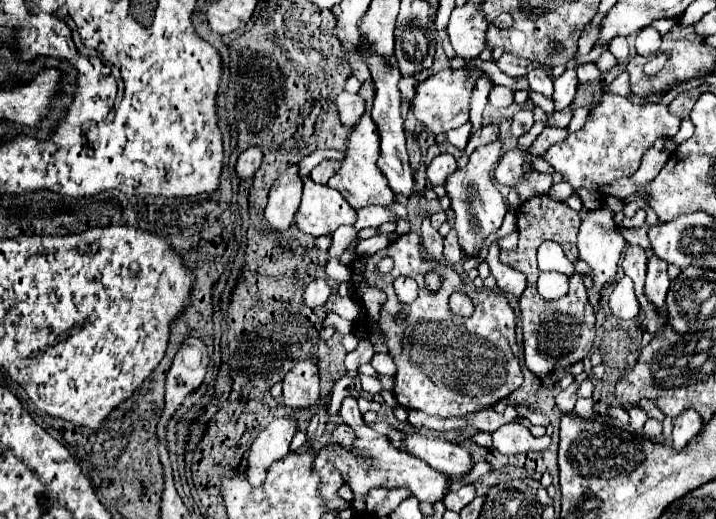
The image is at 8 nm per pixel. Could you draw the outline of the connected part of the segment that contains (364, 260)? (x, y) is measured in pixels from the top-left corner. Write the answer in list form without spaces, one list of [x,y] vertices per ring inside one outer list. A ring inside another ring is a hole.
[[[417,233],[401,235],[387,249],[381,249],[375,255],[357,257],[351,263],[351,271],[361,275],[367,285],[387,293],[387,301],[379,313],[379,327],[383,329],[389,355],[397,365],[393,393],[399,405],[445,419],[465,417],[481,409],[489,409],[523,383],[515,341],[515,313],[507,299],[487,291],[479,293],[475,287],[467,287],[467,283],[463,283],[451,267],[443,267],[437,261],[425,261],[421,257]],[[383,255],[393,257],[395,267],[387,277],[379,279],[373,269]],[[427,271],[437,271],[441,275],[441,287],[437,291],[429,291],[425,287]],[[399,275],[409,275],[419,285],[419,297],[411,305],[401,305],[393,293],[393,281]],[[455,291],[461,291],[471,299],[471,317],[461,317],[451,311],[449,297]],[[401,311],[405,311],[407,317],[401,325],[397,325],[395,315]]]

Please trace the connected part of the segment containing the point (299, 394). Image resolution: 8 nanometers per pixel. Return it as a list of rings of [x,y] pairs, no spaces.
[[[315,359],[299,361],[283,379],[283,403],[295,411],[311,409],[319,401],[319,375]]]

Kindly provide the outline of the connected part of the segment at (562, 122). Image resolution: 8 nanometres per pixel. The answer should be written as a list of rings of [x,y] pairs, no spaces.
[[[563,109],[563,111],[553,111],[551,115],[545,115],[545,127],[551,127],[551,129],[563,129],[571,119],[571,109]]]

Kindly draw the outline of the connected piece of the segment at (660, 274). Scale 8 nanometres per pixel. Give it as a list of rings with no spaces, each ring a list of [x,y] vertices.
[[[651,255],[647,263],[647,283],[645,283],[645,297],[649,299],[659,313],[665,311],[665,295],[669,291],[669,275],[667,275],[667,263],[659,257]]]

